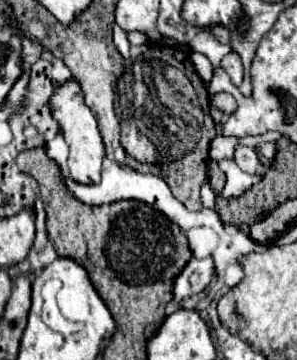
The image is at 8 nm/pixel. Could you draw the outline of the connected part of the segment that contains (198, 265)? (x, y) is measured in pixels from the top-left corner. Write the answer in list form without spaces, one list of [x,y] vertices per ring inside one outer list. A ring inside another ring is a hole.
[[[210,257],[208,259],[192,259],[184,267],[184,271],[178,275],[178,279],[174,281],[174,289],[172,289],[174,301],[180,303],[182,299],[202,293],[208,287],[212,275],[214,275],[214,263]]]

